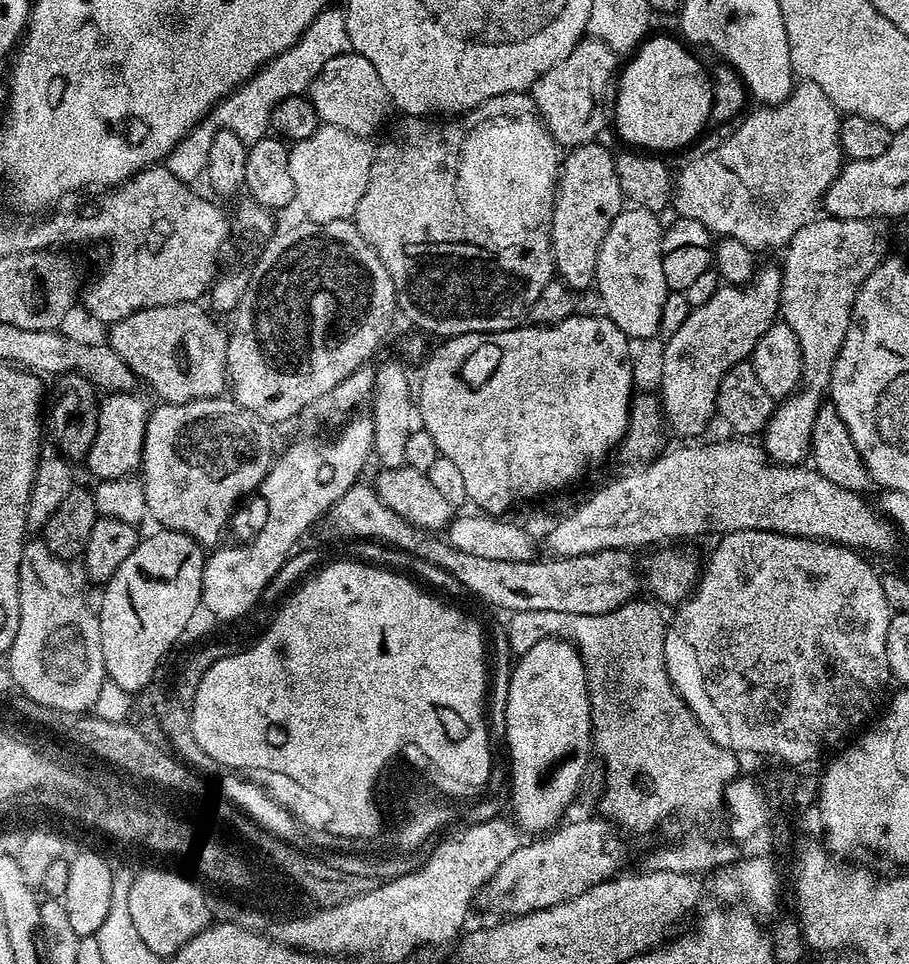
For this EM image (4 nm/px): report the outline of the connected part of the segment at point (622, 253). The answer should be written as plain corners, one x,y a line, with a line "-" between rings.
635,206
625,207
614,218
610,230
606,230
606,238
602,238
602,250
598,250
598,266
596,267
595,291
600,291
600,300
604,303
603,315
626,334
629,341
648,340
655,332
659,333
663,322
663,303
670,291
666,282
666,274
662,274
662,238
664,228
660,224
661,217
657,213

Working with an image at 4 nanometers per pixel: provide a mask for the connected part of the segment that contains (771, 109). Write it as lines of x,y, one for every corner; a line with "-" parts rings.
800,80
793,87
792,93
781,104
760,106
757,109
757,112
750,113
751,111
749,111
733,127
730,138
726,138
726,142
722,142
722,146
718,146
718,150
710,150
706,154
692,158
692,161
681,172
677,171
675,173
674,195
672,197
671,207
673,209
676,208
675,215
677,217
702,222
702,226
706,226
709,232
715,234
717,237
723,238
729,236
738,242
742,242
742,246
753,250
761,250
760,248
777,248
777,250
780,250
788,245
790,238
794,238
794,234
798,234
798,230
802,230
802,226
806,226
811,220
817,219
818,209
821,207
826,190
834,182
834,178
838,175
842,165
845,163
846,157
840,145
840,122
842,116
832,105
830,98
826,98
826,94
822,94
822,88
820,86
814,86
814,82
810,82
809,80

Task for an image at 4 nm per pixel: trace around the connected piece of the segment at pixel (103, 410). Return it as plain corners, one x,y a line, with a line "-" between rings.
114,392
105,395
99,401
97,433
94,444
90,446
86,457
88,472
96,476
97,481
117,480
123,476
132,476
141,467
140,455
144,452
144,435
149,409
132,392

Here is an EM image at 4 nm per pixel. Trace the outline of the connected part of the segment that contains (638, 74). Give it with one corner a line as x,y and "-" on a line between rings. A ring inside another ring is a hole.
654,36
645,39
640,47
635,49
631,57
633,60
625,68
623,65
619,73
618,83
614,89
614,128
616,124
621,138
628,143
625,145
635,146
640,150
680,148
688,143
691,145
705,131
710,121
712,78
709,69
707,67
704,69
683,48
685,45
679,39
676,41
668,36

